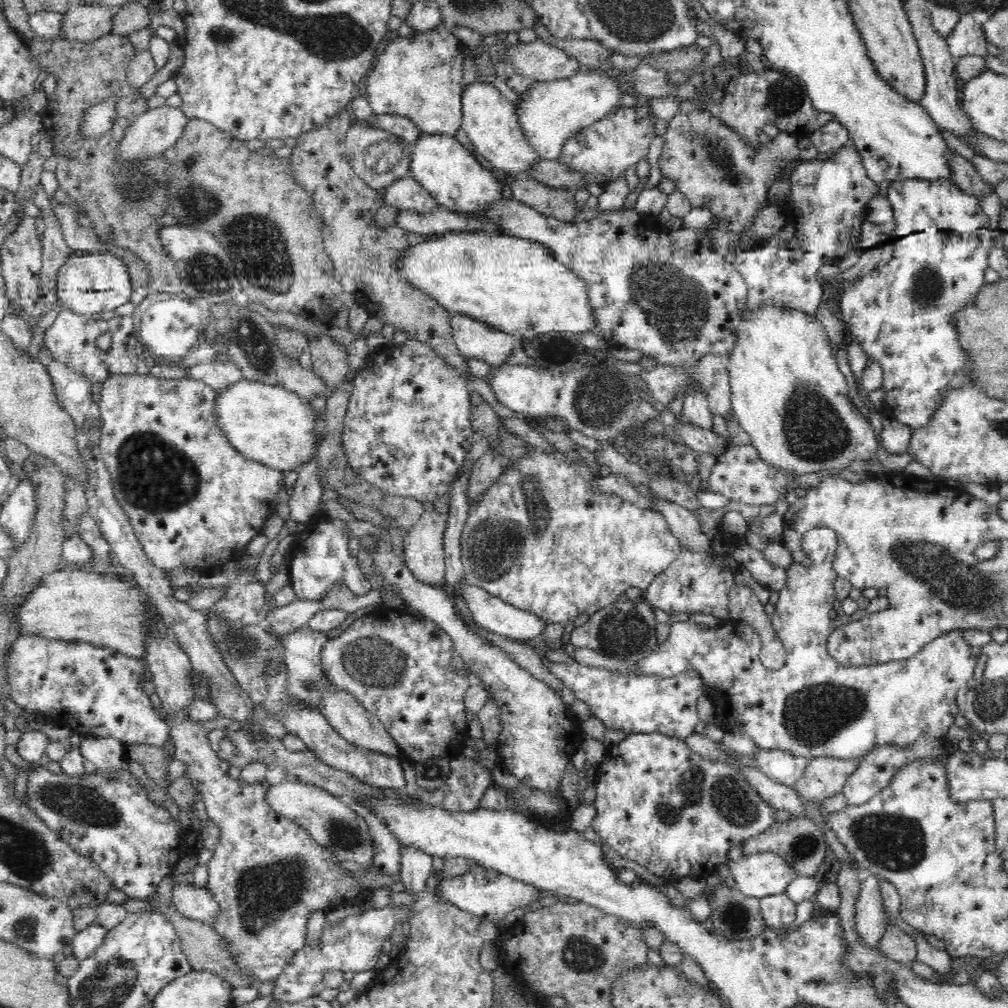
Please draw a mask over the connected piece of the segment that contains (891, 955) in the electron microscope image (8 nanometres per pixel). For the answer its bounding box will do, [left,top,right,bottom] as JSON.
[880,926,919,965]

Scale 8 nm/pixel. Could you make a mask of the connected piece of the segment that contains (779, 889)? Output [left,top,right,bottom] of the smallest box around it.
[728,852,798,900]

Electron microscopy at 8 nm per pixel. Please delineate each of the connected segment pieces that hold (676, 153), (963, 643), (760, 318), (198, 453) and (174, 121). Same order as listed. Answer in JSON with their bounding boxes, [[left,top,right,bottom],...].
[[658,108,802,235],[574,558,977,759],[726,301,878,476],[99,374,285,571],[119,104,191,161]]

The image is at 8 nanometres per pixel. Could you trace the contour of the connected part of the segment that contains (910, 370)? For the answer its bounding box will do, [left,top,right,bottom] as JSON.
[837,226,995,431]

